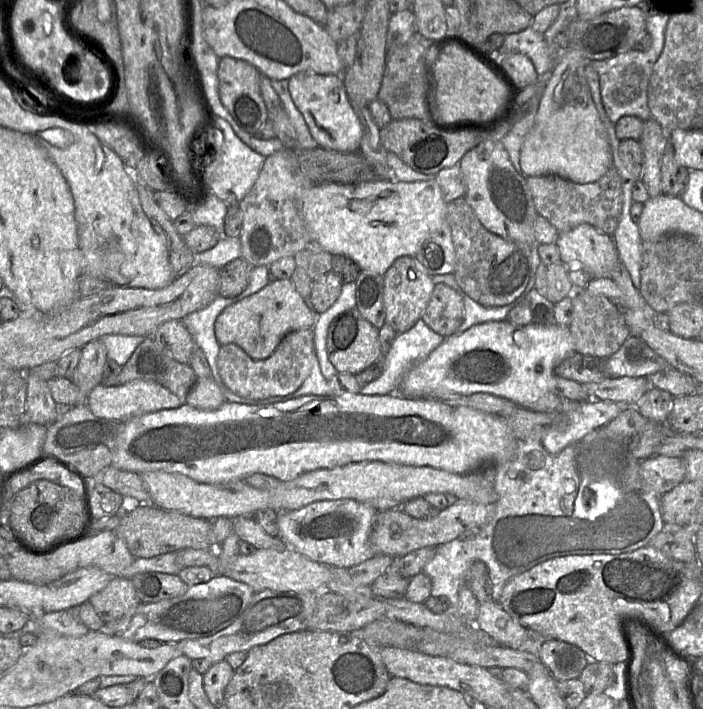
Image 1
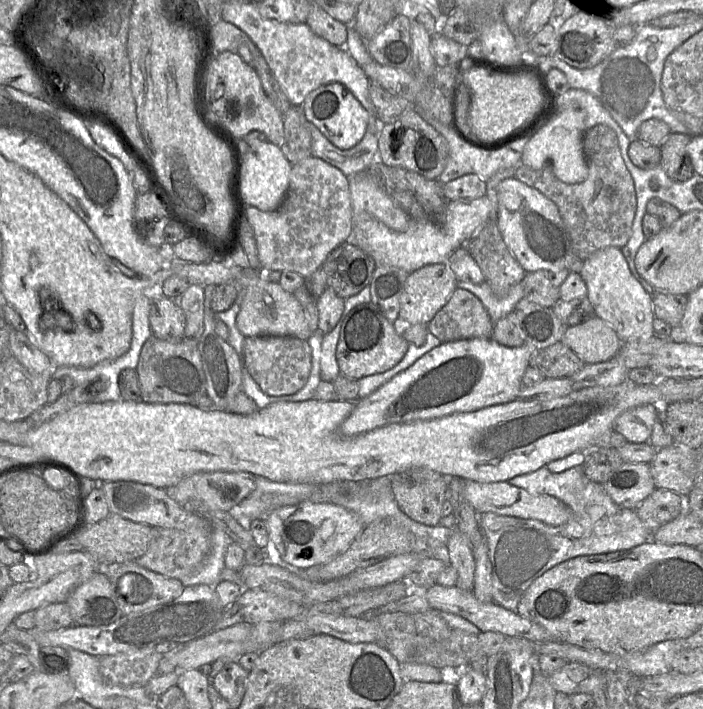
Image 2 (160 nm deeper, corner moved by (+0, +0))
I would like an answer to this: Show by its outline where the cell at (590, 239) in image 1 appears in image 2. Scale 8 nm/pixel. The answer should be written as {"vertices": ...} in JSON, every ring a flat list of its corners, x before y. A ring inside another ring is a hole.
{"vertices":[[606,247,594,252,583,261,579,273,586,282,587,298,594,309,594,314,614,329,622,342,621,344,624,344,626,341,633,341,640,337,655,334,653,328,653,320,655,318,653,294,648,293,633,276,620,248]]}

